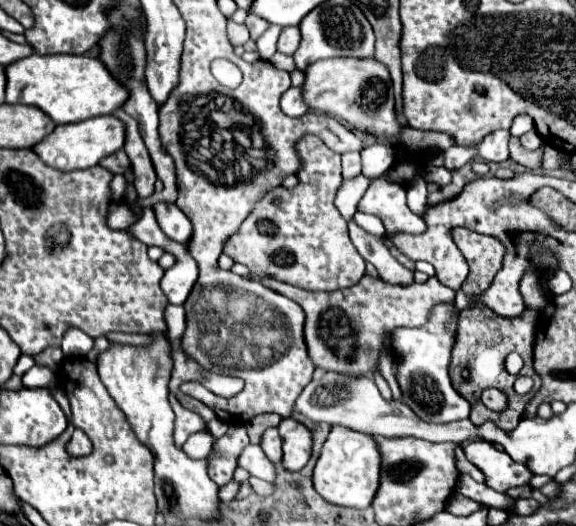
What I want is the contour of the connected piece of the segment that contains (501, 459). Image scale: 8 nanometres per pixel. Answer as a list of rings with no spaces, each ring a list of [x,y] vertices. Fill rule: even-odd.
[[[485,439],[471,441],[463,451],[467,459],[485,473],[487,485],[495,491],[507,491],[511,487],[527,485],[533,477],[525,465],[515,463],[505,451],[499,451]]]

